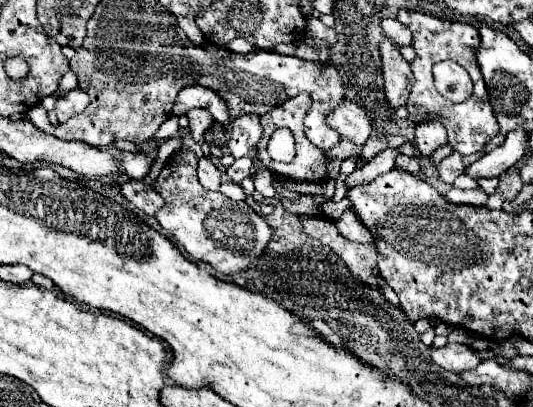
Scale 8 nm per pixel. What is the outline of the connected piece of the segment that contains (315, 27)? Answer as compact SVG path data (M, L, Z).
M308 17L308 19L306 19L306 31L308 31L310 37L324 39L324 41L328 41L330 45L334 45L334 43L338 41L336 31L334 31L332 27L326 27L326 25L324 25L320 19L316 19L316 17Z

